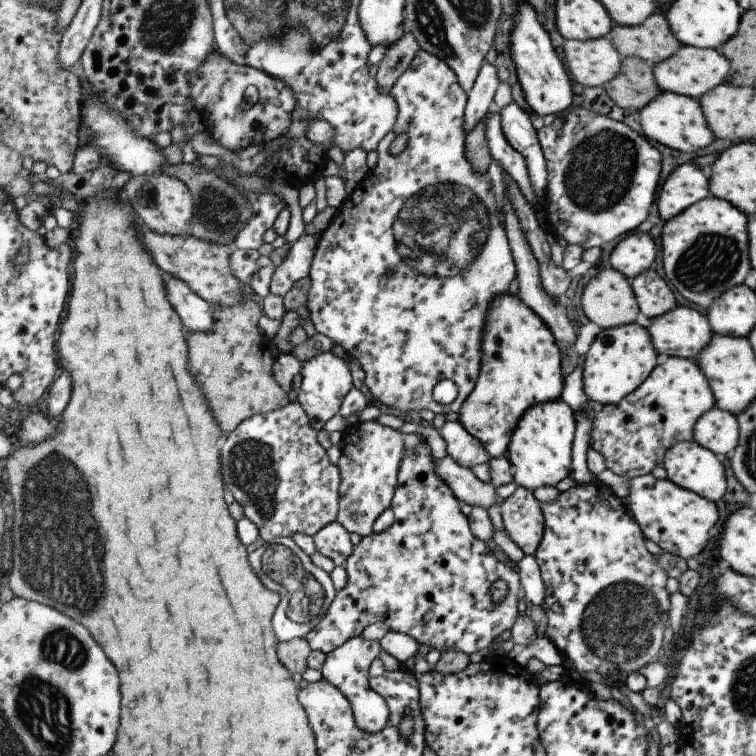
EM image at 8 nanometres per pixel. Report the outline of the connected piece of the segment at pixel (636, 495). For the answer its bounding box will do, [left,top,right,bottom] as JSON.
[629,474,719,558]

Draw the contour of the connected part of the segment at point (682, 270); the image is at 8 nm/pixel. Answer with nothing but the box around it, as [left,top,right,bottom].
[660,195,750,308]

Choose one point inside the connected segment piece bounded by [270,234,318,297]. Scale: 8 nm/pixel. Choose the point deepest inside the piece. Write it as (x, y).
(298, 264)

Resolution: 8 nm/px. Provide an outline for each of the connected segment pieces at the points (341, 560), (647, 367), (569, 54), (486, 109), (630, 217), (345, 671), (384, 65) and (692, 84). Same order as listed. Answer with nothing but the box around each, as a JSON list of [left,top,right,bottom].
[[313,520,355,567],[584,321,657,405],[564,39,623,87],[464,62,500,133],[538,107,662,249],[321,637,391,733],[375,31,422,95],[654,45,729,99]]

